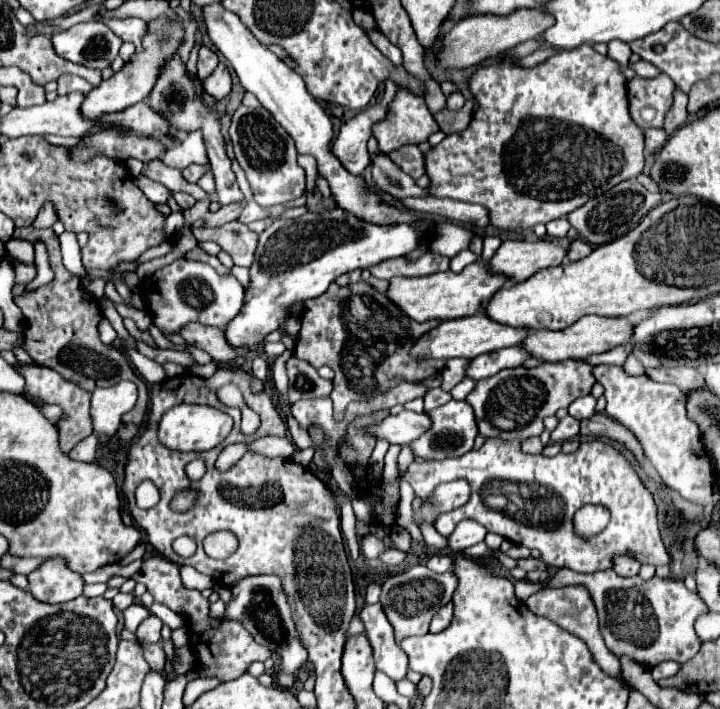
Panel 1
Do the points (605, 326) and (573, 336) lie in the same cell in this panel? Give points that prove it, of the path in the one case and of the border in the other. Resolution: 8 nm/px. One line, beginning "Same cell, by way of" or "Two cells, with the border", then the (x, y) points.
Same cell, by way of (588, 335)

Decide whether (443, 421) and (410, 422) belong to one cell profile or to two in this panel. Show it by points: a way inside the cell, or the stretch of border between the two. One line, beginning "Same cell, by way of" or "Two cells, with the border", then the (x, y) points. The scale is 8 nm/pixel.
Two cells, with the border (410, 444), (411, 442), (416, 441), (416, 439), (419, 439), (424, 433), (426, 433), (428, 429), (430, 429), (431, 417), (429, 412)

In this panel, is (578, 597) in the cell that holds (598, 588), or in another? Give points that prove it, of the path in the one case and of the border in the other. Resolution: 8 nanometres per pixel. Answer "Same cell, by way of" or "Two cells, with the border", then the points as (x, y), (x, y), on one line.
Two cells, with the border (547, 585), (551, 588), (562, 588), (571, 585), (586, 587), (597, 611), (599, 630), (604, 638), (606, 647), (619, 658)

